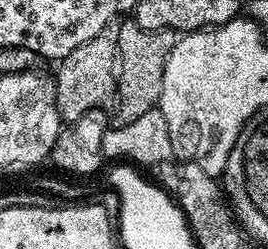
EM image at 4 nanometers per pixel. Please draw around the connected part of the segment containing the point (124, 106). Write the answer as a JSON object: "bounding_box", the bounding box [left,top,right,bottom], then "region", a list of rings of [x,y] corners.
{"bounding_box":[54,17,178,127],"region":[[[117,17],[112,23],[98,33],[98,37],[90,37],[86,45],[78,45],[74,53],[70,53],[65,59],[59,60],[57,71],[54,71],[56,81],[56,108],[61,120],[70,124],[75,119],[80,119],[87,111],[102,111],[115,126],[121,127],[142,113],[153,110],[159,104],[162,93],[162,77],[166,69],[168,54],[172,51],[178,38],[174,31],[147,31],[137,25],[135,18]]]}

